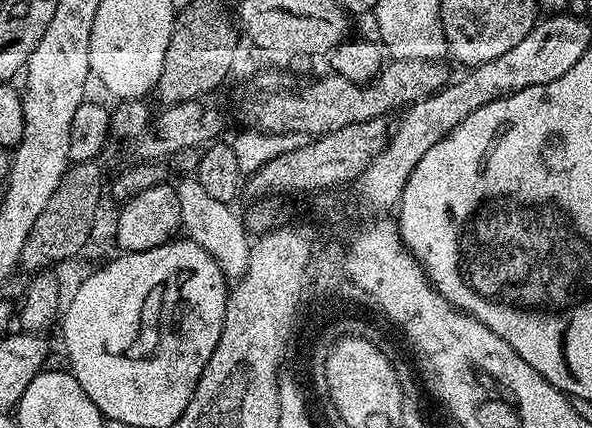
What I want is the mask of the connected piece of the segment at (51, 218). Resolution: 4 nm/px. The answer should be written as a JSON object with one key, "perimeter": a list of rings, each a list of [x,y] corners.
{"perimeter":[[[99,160],[82,161],[73,164],[70,171],[58,183],[57,189],[50,196],[46,209],[38,215],[37,222],[34,223],[33,229],[25,241],[25,246],[22,247],[19,268],[21,270],[25,269],[28,275],[35,274],[37,271],[47,270],[49,267],[55,266],[57,262],[70,257],[79,258],[83,254],[84,247],[86,248],[91,239],[91,227],[94,225],[95,212],[100,209],[102,198],[104,197],[102,195],[106,193],[106,183],[104,187],[104,169],[100,164]]]}

